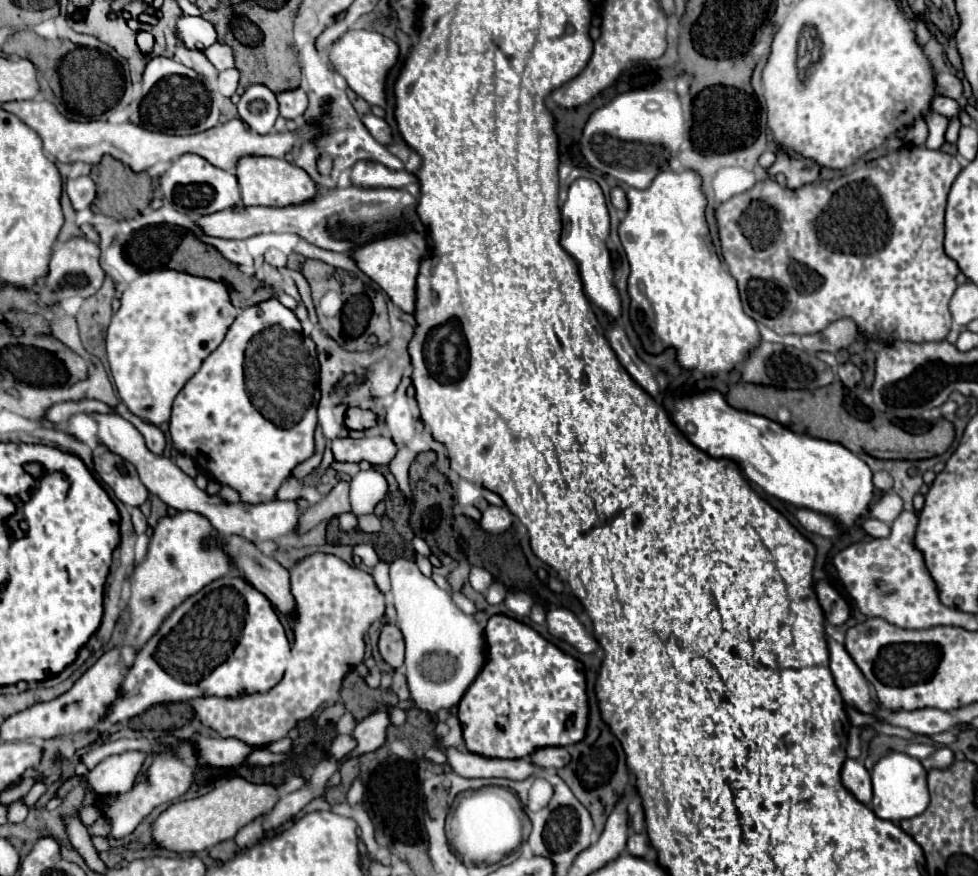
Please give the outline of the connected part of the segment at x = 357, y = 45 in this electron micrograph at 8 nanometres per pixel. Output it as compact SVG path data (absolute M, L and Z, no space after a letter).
M347 31L333 47L329 53L329 63L335 67L337 73L341 73L345 77L345 81L349 83L349 87L363 97L367 103L371 105L379 105L385 107L387 103L387 95L385 95L385 85L387 85L387 75L389 71L397 65L399 59L399 47L397 43L393 43L391 39L373 33L373 31Z

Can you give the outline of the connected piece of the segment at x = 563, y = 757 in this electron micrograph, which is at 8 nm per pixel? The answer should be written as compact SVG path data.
M543 747L531 755L531 761L541 769L561 769L569 763L569 753L563 747Z

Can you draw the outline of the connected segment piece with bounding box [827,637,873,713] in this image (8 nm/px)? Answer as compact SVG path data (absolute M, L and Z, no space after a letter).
M827 637L827 643L831 653L831 673L835 677L835 685L843 701L861 713L871 713L873 711L871 693L861 669L857 667L853 657L847 653L843 643L837 643L831 637Z

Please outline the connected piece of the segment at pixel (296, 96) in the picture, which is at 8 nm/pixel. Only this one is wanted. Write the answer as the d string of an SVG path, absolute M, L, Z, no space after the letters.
M303 89L283 91L277 95L277 101L279 101L279 115L285 119L295 119L303 115L307 109L307 95Z

